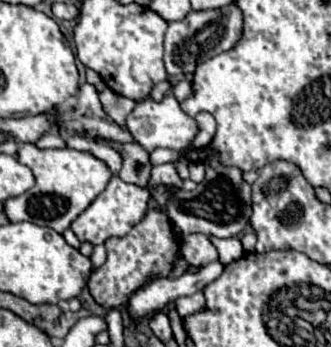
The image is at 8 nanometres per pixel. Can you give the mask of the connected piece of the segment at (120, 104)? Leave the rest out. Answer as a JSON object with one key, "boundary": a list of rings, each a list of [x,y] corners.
{"boundary":[[[104,87],[104,91],[100,91],[100,101],[102,101],[102,107],[106,109],[106,113],[114,121],[118,121],[118,125],[122,125],[122,129],[126,129],[126,117],[134,109],[136,101],[114,93],[110,87]]]}

